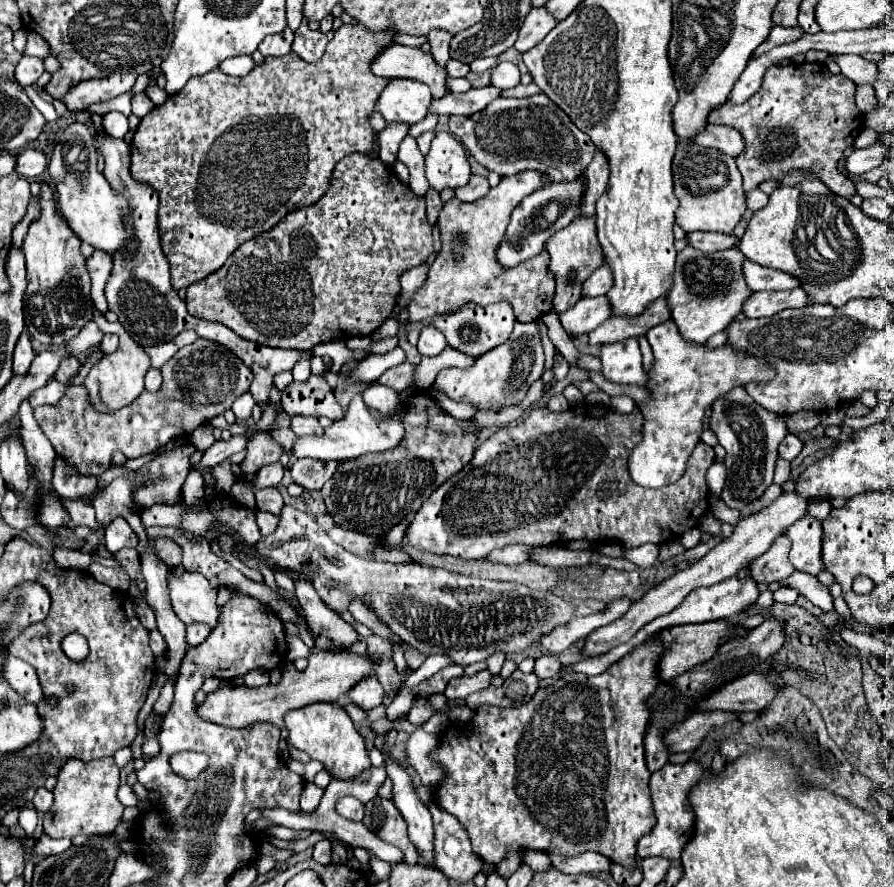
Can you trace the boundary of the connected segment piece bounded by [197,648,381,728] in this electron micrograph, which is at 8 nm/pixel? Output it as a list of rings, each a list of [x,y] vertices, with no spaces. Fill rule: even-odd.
[[[311,648],[309,666],[303,672],[297,672],[293,664],[285,664],[283,678],[277,686],[263,686],[263,688],[245,688],[245,686],[223,686],[215,690],[213,694],[207,694],[205,704],[197,708],[199,716],[203,716],[209,722],[227,726],[227,728],[245,728],[255,722],[271,722],[279,728],[283,728],[285,714],[291,710],[305,708],[309,704],[329,702],[335,704],[345,696],[355,684],[361,680],[367,680],[373,676],[375,666],[381,662],[381,658],[373,658],[371,654],[353,654],[353,652],[321,652],[319,648]]]

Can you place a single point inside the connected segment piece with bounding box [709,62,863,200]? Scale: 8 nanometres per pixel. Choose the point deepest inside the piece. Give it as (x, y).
(804, 117)

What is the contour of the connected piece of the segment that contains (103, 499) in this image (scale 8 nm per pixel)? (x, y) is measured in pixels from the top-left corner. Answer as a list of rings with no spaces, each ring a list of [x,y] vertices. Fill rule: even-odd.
[[[119,476],[115,478],[107,488],[103,488],[95,500],[93,500],[93,508],[97,512],[97,524],[101,528],[107,528],[109,520],[121,516],[125,518],[131,528],[139,534],[139,540],[141,540],[141,546],[143,546],[143,540],[147,538],[145,534],[145,528],[139,520],[139,516],[133,512],[133,498],[131,498],[131,476]]]

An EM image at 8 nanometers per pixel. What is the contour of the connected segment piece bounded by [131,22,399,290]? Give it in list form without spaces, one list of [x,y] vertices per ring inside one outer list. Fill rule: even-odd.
[[[359,22],[357,24],[343,24],[339,30],[335,30],[335,34],[333,34],[331,42],[327,44],[327,50],[319,62],[313,62],[313,64],[303,62],[295,52],[291,52],[291,54],[281,56],[281,58],[267,56],[263,64],[257,64],[243,78],[225,76],[219,68],[215,68],[213,72],[209,72],[205,76],[195,76],[193,80],[189,80],[189,84],[185,84],[185,88],[181,92],[169,96],[165,104],[153,108],[141,120],[141,124],[133,136],[133,142],[131,142],[131,176],[133,176],[133,180],[155,188],[155,192],[159,194],[157,226],[159,226],[161,250],[163,250],[163,254],[171,266],[171,284],[175,290],[189,288],[189,284],[201,282],[211,272],[217,272],[225,264],[225,260],[235,252],[235,248],[239,248],[243,242],[269,232],[289,212],[313,206],[317,200],[321,200],[321,196],[325,196],[325,192],[329,190],[333,168],[341,158],[345,158],[353,152],[371,154],[375,132],[369,124],[369,114],[373,112],[377,96],[383,92],[383,88],[387,84],[385,78],[373,76],[371,64],[381,54],[381,50],[385,50],[385,46],[393,44],[393,38],[397,34],[399,32],[393,32],[393,28],[389,28],[389,32],[369,32],[369,28],[361,26]]]

